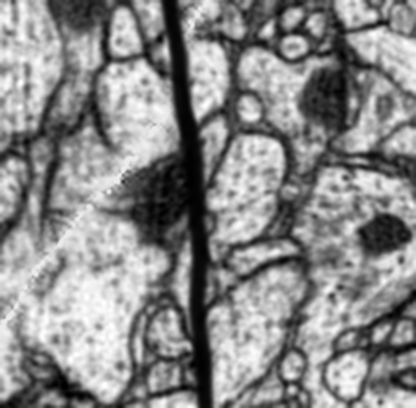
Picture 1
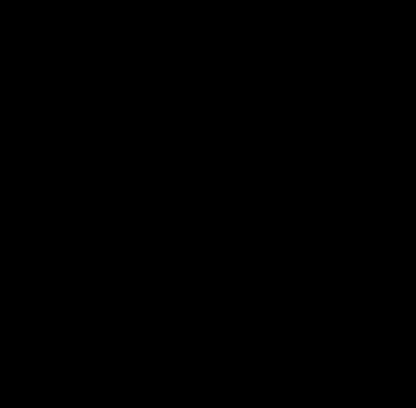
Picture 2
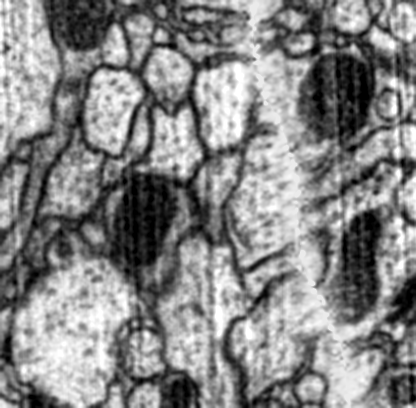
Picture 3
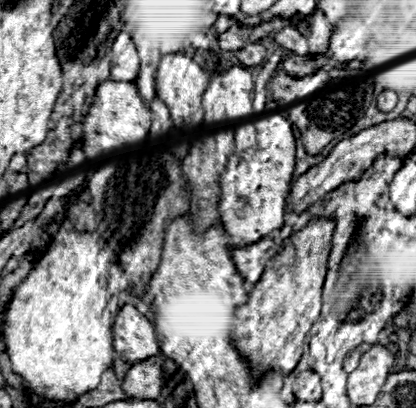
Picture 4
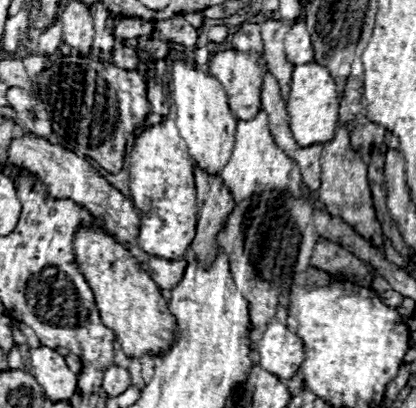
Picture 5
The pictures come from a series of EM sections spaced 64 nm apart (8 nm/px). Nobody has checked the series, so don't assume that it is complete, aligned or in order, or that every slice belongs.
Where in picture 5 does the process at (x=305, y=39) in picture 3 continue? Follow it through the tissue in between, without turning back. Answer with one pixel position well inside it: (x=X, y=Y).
(x=124, y=58)

